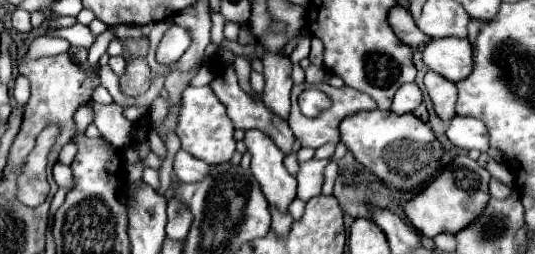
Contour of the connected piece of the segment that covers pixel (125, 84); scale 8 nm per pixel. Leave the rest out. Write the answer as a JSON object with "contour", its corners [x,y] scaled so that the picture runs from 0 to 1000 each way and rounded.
{"contour":[[[245,217],[245,240],[237,248],[234,287],[222,303],[226,358],[241,382],[267,374],[279,350],[279,319],[282,319],[282,280],[275,240],[267,224]]]}

